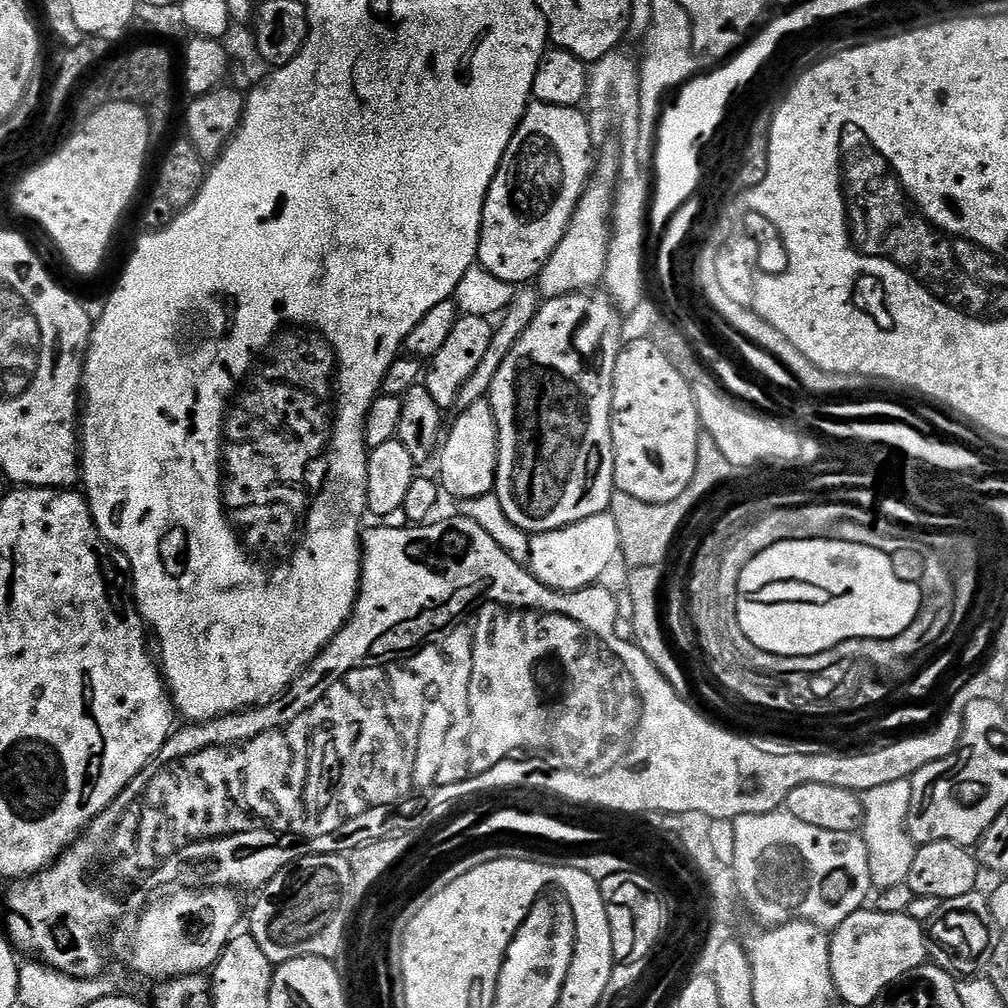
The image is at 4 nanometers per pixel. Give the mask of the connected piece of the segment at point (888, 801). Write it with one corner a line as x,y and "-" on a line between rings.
911,779
890,782
887,786
874,786
874,790
866,790
862,794
862,799
864,801
862,835
868,847
868,854
872,857
870,874
873,889
883,890
890,886
907,884
918,847
908,833
908,815
912,809

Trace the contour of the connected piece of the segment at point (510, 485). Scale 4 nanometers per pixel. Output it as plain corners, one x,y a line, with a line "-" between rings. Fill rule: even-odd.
603,291
571,292
569,296
553,296
541,303
534,314
534,322
530,322
522,338
514,342
510,354
506,354
506,362
502,362
502,366
498,366
498,374
494,374
490,393
494,418
498,426
498,466
494,493
510,522
524,532
529,534
553,532
574,522
582,522
582,518
607,512
612,507
612,494
616,486
612,449
612,391
614,390
614,366
622,347
620,328
622,332
622,315
612,304
611,298

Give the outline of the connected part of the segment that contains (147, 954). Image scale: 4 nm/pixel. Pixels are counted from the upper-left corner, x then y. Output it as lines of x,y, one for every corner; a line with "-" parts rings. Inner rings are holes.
184,886
179,889
181,892
176,892
173,896
168,896
165,900
156,900
144,912
144,917
137,922
132,928
132,937
128,940
128,964
140,976
149,976
150,979
156,980
155,982
167,982
175,980
177,976
195,976
197,974
207,973
209,970
215,968
218,958
224,953
224,948
228,945
229,940
232,939
236,928
240,924
240,915
245,915
246,908
240,905
240,900
235,891
231,888
205,888
197,890
192,886

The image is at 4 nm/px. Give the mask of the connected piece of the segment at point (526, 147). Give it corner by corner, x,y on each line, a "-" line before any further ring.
539,102
529,103
527,110
524,111
524,117
520,119
520,124
516,127
514,138
510,138
510,146
506,146
506,154
498,166
498,174
494,178
494,182
486,194
484,213
482,214
480,245
478,246
478,264
481,267
485,268
485,270
494,277
501,279
502,282
515,286
527,285
529,282
535,281
537,277
539,277
540,272
546,266
546,262
554,254
554,250
558,250
558,242
562,242
562,238
570,226
570,218
574,214
574,210
578,206
582,194
588,189
588,181
592,179
592,173
594,171
592,147
594,147
594,141
592,139
592,131
588,125
588,117
580,108
550,106
549,104
541,104

